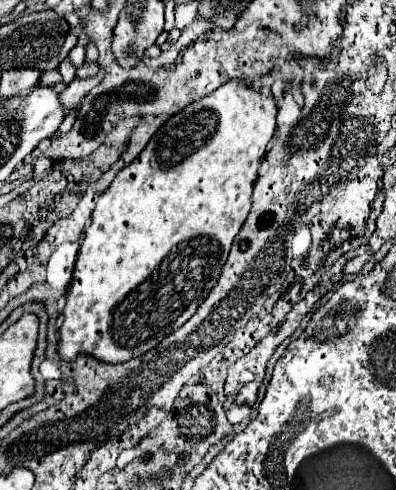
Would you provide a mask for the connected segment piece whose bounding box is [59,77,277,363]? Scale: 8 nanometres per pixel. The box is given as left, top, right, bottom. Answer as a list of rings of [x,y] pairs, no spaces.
[[[239,77],[239,79],[231,79],[231,85],[221,85],[219,89],[215,89],[213,93],[209,93],[207,97],[201,97],[199,101],[193,101],[191,105],[187,105],[185,109],[181,109],[177,115],[173,115],[147,143],[147,147],[141,151],[141,155],[127,167],[123,167],[113,183],[109,185],[109,189],[101,195],[101,199],[97,201],[97,207],[91,215],[91,225],[85,227],[85,235],[83,235],[83,243],[77,255],[77,263],[75,263],[75,271],[73,271],[73,279],[69,285],[69,299],[67,305],[63,309],[63,325],[61,325],[61,343],[59,343],[59,355],[63,361],[75,361],[75,357],[79,353],[87,353],[93,355],[105,363],[123,363],[129,361],[133,357],[139,357],[139,343],[143,351],[153,349],[159,341],[163,341],[163,337],[167,337],[169,333],[177,331],[201,305],[201,301],[205,301],[207,293],[213,289],[213,285],[217,283],[221,269],[227,261],[231,243],[235,239],[235,235],[239,233],[243,221],[249,215],[251,209],[251,195],[253,195],[253,183],[257,179],[257,171],[259,171],[259,163],[265,157],[267,145],[273,139],[275,127],[277,127],[277,101],[271,93],[261,93],[259,89],[253,89],[249,85],[247,79]]]

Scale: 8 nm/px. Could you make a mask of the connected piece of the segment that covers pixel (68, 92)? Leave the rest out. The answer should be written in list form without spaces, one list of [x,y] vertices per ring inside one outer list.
[[[99,71],[95,77],[89,77],[89,79],[73,79],[73,81],[67,85],[67,89],[59,95],[59,97],[61,97],[61,103],[63,103],[63,107],[65,107],[65,113],[69,113],[69,111],[73,111],[75,107],[79,107],[81,101],[83,101],[83,97],[85,97],[93,87],[97,87],[99,81],[103,81],[103,77],[105,77],[105,73]]]

